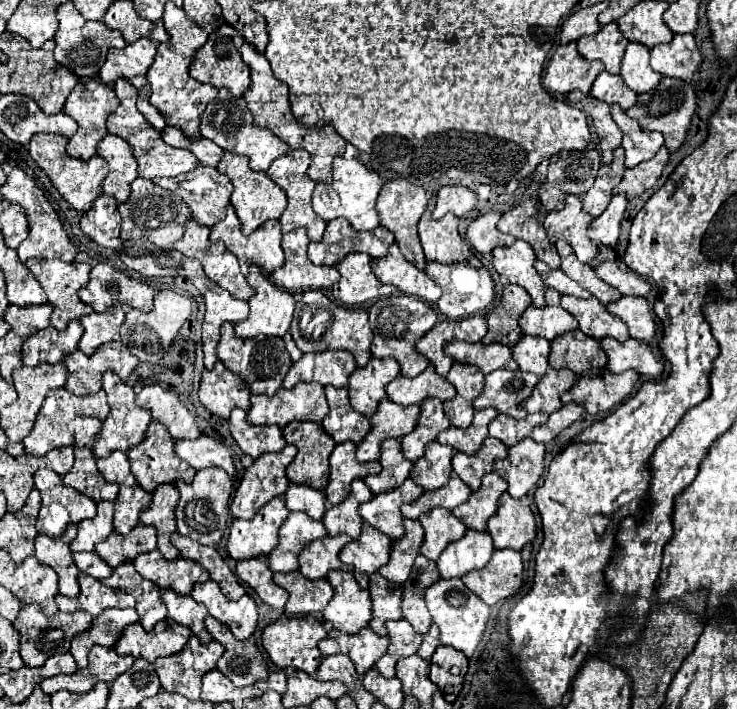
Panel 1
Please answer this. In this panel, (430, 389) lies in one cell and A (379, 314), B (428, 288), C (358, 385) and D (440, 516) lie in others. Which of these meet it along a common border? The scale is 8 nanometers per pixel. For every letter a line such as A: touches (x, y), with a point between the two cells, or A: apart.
A: touches (417, 375)
B: apart
C: touches (385, 388)
D: apart

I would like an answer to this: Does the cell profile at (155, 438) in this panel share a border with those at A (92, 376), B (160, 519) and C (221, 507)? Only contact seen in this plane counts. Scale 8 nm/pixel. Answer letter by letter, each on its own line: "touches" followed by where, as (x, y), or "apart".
A: apart
B: touches (162, 484)
C: touches (184, 480)

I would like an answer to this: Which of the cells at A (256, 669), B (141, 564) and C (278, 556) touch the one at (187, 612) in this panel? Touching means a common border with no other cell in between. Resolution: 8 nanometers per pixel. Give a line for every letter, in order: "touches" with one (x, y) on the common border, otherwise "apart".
A: touches (206, 628)
B: touches (175, 591)
C: apart

